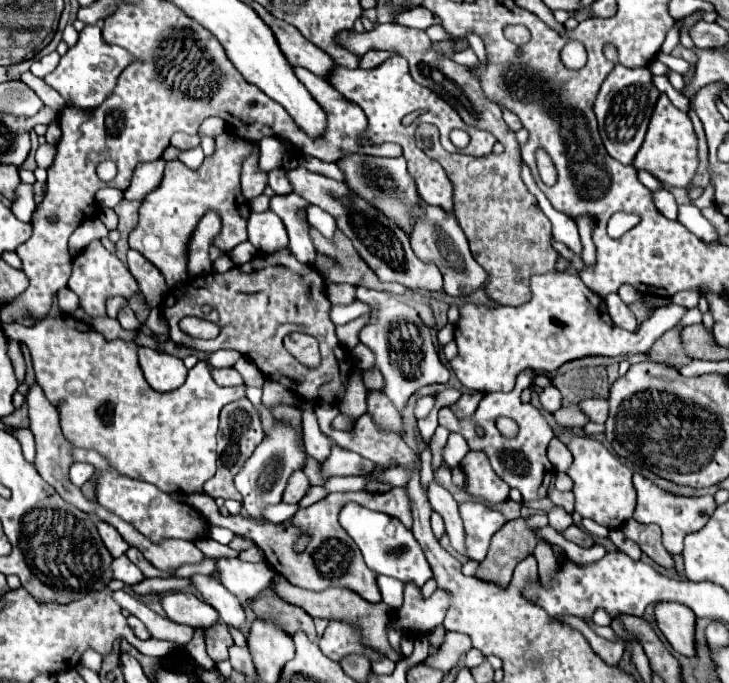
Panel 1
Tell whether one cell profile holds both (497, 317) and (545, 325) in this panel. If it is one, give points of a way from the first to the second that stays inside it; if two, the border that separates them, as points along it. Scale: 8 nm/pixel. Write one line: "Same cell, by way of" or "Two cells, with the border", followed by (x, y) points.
Same cell, by way of (536, 320)

